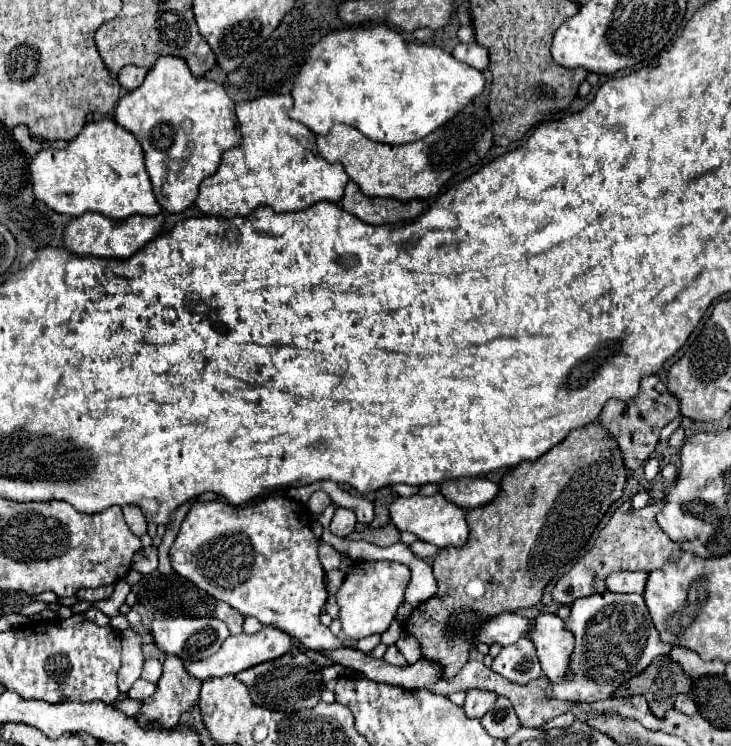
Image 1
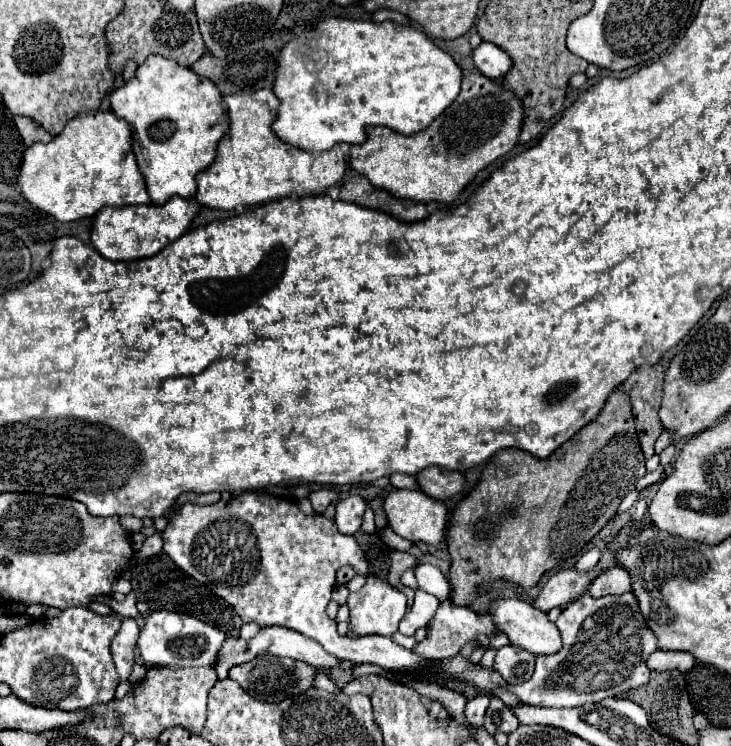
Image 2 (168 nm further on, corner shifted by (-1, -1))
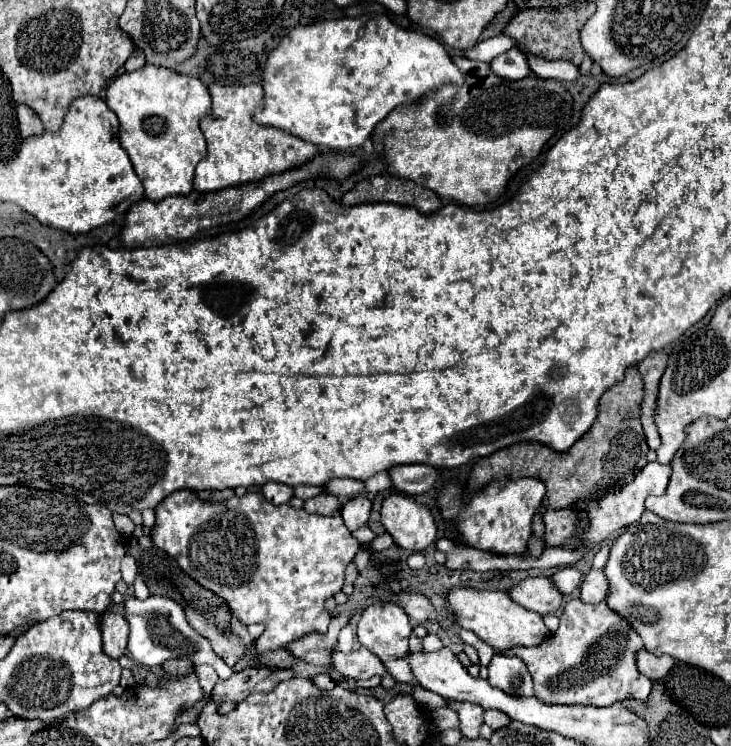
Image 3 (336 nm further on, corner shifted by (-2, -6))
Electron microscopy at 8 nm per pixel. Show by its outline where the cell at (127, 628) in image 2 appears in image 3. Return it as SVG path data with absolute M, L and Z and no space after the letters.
M105 611L101 615L101 631L103 631L103 651L111 659L119 659L127 651L129 641L129 623L119 613Z

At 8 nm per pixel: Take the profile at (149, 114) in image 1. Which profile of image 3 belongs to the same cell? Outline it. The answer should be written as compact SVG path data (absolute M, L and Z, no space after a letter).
M145 65L133 73L123 73L107 87L107 105L121 121L121 145L127 151L137 177L145 187L145 197L161 201L169 195L189 195L193 191L193 171L207 155L207 143L199 123L211 113L211 93L195 77L181 75L175 69Z

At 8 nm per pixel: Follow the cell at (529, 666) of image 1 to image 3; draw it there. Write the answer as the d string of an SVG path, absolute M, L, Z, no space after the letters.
M495 653L489 665L487 681L493 687L517 697L533 695L533 681L529 677L529 669L525 669L525 661L521 661L519 657L505 657L503 653Z

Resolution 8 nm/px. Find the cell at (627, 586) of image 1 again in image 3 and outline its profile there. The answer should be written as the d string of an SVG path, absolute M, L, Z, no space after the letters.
M591 569L581 583L581 601L585 603L601 603L609 593L609 583L605 581L605 573L601 569Z

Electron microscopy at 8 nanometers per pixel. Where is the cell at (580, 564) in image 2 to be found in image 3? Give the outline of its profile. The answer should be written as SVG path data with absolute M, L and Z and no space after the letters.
M565 567L565 569L559 569L555 575L553 575L553 581L555 585L559 587L561 593L571 593L579 587L581 581L573 581L573 567Z

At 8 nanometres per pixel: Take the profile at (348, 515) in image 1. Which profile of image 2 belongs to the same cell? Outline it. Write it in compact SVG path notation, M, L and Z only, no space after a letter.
M348 496L348 500L340 500L336 506L336 526L344 534L356 534L362 524L362 516L366 510L366 500L362 496Z

